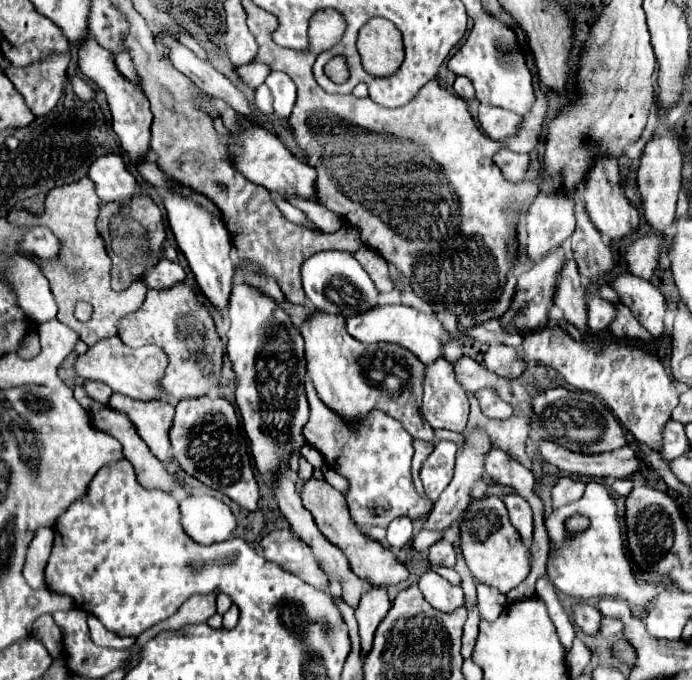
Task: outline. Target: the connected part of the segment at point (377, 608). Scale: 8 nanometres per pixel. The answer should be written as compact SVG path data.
M373 588L369 590L359 606L355 608L355 618L359 624L359 638L361 638L361 658L371 650L373 634L383 616L389 612L389 596L385 588Z

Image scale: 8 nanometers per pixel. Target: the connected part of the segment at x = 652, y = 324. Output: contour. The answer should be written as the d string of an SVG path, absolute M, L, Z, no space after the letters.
M629 272L611 278L609 286L653 338L661 338L665 334L665 298L657 286Z

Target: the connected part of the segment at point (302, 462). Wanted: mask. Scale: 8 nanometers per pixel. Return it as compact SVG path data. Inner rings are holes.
M301 456L299 459L299 472L297 474L298 478L295 482L296 491L299 494L302 490L302 485L304 485L304 483L311 478L313 471L314 468L312 467L312 465L305 459L304 456Z

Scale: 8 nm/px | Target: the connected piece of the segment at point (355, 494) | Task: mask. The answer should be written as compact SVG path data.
M311 380L305 382L307 400L309 400L309 422L303 428L307 442L319 450L329 468L349 482L345 494L351 518L359 528L381 526L387 528L389 522L397 516L409 516L411 520L429 512L433 502L421 498L413 488L411 478L411 458L413 458L413 438L401 424L387 416L385 412L371 410L359 422L345 422L337 412L329 410L317 396Z

